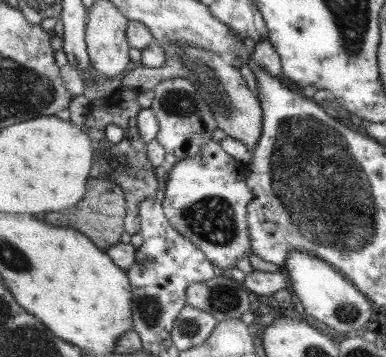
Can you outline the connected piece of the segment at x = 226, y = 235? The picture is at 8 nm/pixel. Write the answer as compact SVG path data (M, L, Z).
M211 139L203 145L202 151L197 156L177 160L170 169L169 181L165 187L165 198L161 205L169 223L181 235L186 236L186 239L190 240L213 266L217 265L225 271L235 267L237 260L248 259L249 255L254 255L247 230L247 205L252 199L251 190L246 185L249 175L245 163L233 159L221 148L219 142Z

